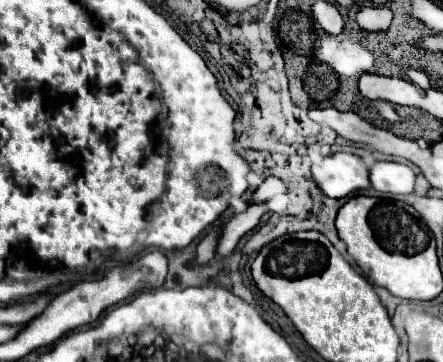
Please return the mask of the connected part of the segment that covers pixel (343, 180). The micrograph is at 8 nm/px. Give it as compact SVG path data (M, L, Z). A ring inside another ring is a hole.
M332 154L332 156L324 158L322 164L314 164L312 174L314 174L314 180L320 186L320 190L330 198L344 198L356 190L364 190L364 188L372 186L370 178L368 178L370 168L356 154Z

